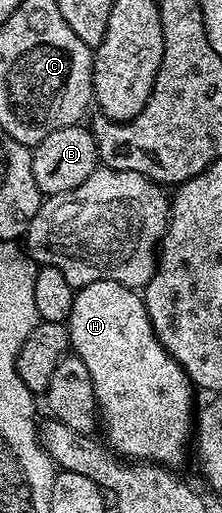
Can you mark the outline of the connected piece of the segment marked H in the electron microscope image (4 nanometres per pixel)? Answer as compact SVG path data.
M95 281L91 285L80 288L74 294L73 304L71 305L71 313L67 320L69 328L69 346L72 354L78 355L83 361L83 365L87 365L87 373L91 373L91 385L93 392L97 398L97 410L99 412L99 423L105 427L104 442L108 448L117 453L121 457L128 457L133 461L152 461L156 464L168 465L170 468L177 469L181 463L181 458L185 455L185 442L190 442L191 432L195 427L195 407L193 411L193 394L195 388L189 381L189 375L180 365L173 359L171 353L167 353L167 349L159 341L159 337L155 333L155 329L149 320L149 314L145 308L144 298L134 288L124 287L115 281Z

